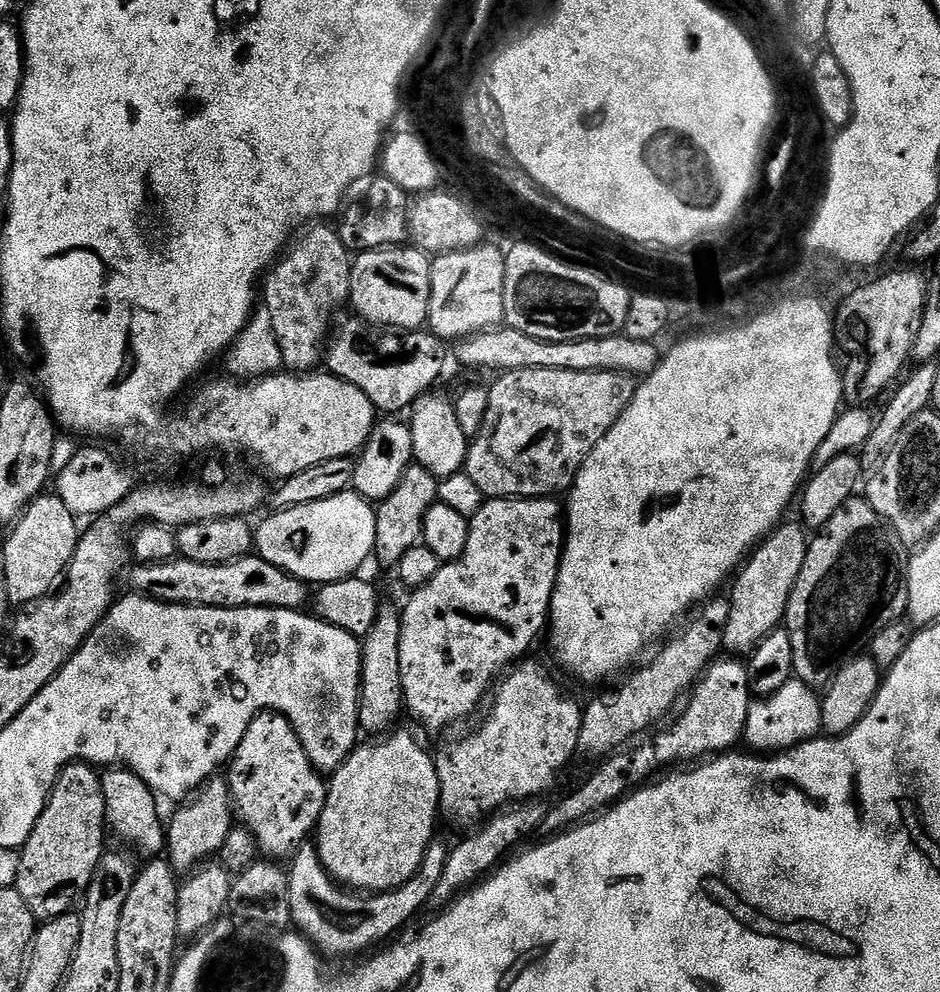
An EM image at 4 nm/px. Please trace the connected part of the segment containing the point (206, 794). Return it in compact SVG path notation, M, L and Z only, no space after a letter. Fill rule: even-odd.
M220 774L214 775L181 804L184 805L166 824L166 859L178 874L188 874L220 853L222 842L226 842L226 834L230 834L234 827L232 795L227 779Z

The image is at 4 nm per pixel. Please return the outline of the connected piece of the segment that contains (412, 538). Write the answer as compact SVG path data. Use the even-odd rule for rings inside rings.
M413 462L402 474L398 486L385 500L379 501L376 508L376 533L374 534L375 563L385 564L386 567L395 569L399 565L402 554L416 544L421 543L424 535L424 518L426 510L437 503L440 495L440 480L430 470Z

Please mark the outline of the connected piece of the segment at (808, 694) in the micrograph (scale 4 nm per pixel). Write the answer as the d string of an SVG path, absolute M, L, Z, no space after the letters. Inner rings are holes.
M793 678L776 692L763 698L753 699L750 714L746 714L743 743L753 753L775 754L819 737L822 732L821 703L817 689Z

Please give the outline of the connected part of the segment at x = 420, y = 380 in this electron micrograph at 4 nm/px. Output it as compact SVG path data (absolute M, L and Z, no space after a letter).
M351 319L331 329L331 343L326 348L326 368L331 375L350 382L350 386L358 386L358 390L362 390L372 405L384 414L400 414L396 412L411 409L421 396L435 389L432 387L444 372L444 359L450 356L449 349L448 352L444 349L447 348L445 341L430 330L388 330L369 340L360 340L361 321Z

